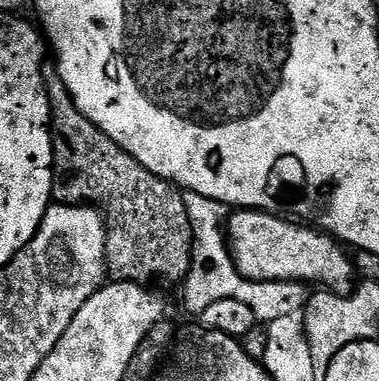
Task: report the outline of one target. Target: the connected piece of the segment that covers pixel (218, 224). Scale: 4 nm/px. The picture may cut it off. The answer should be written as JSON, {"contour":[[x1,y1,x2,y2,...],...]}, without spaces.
{"contour":[[185,192,183,205,190,219,192,233,191,265,187,277,181,284,182,307,198,317,207,306,217,301,236,300,253,310,257,322,267,325,290,313,301,312,310,296,309,288,298,282,258,282,245,278,236,268,231,252,227,246,224,226,230,214,230,209,224,203,201,194]]}

